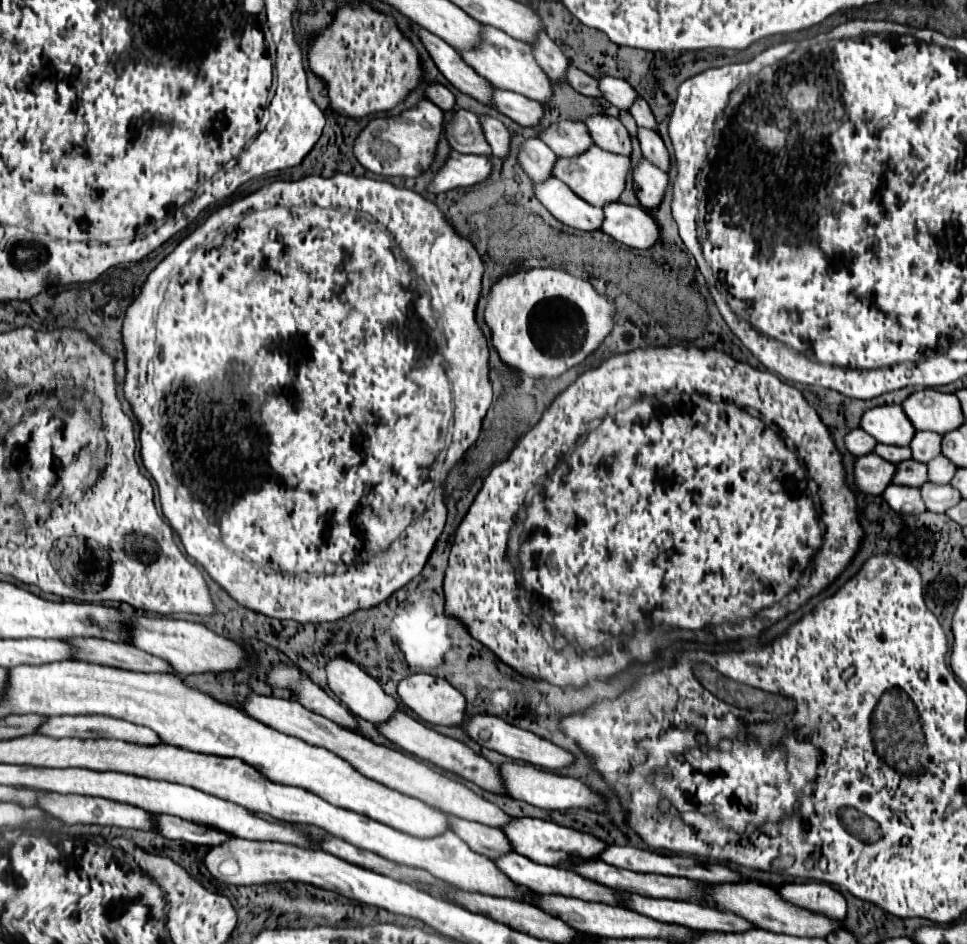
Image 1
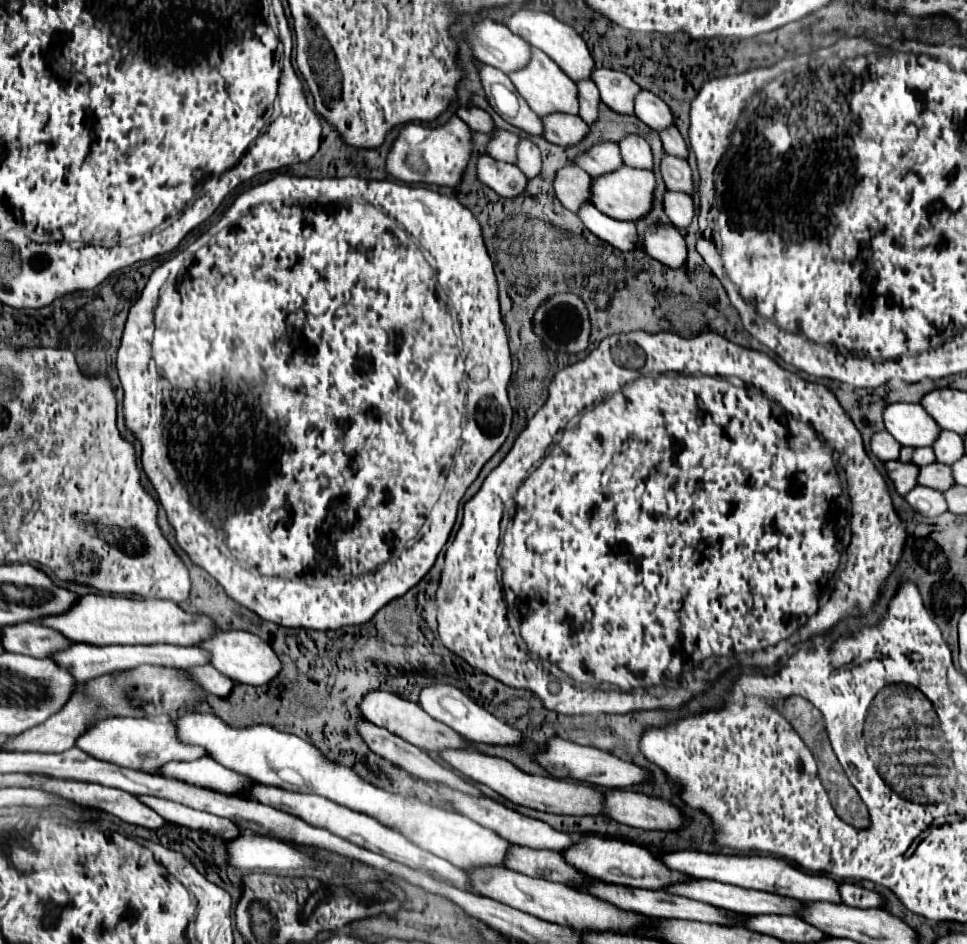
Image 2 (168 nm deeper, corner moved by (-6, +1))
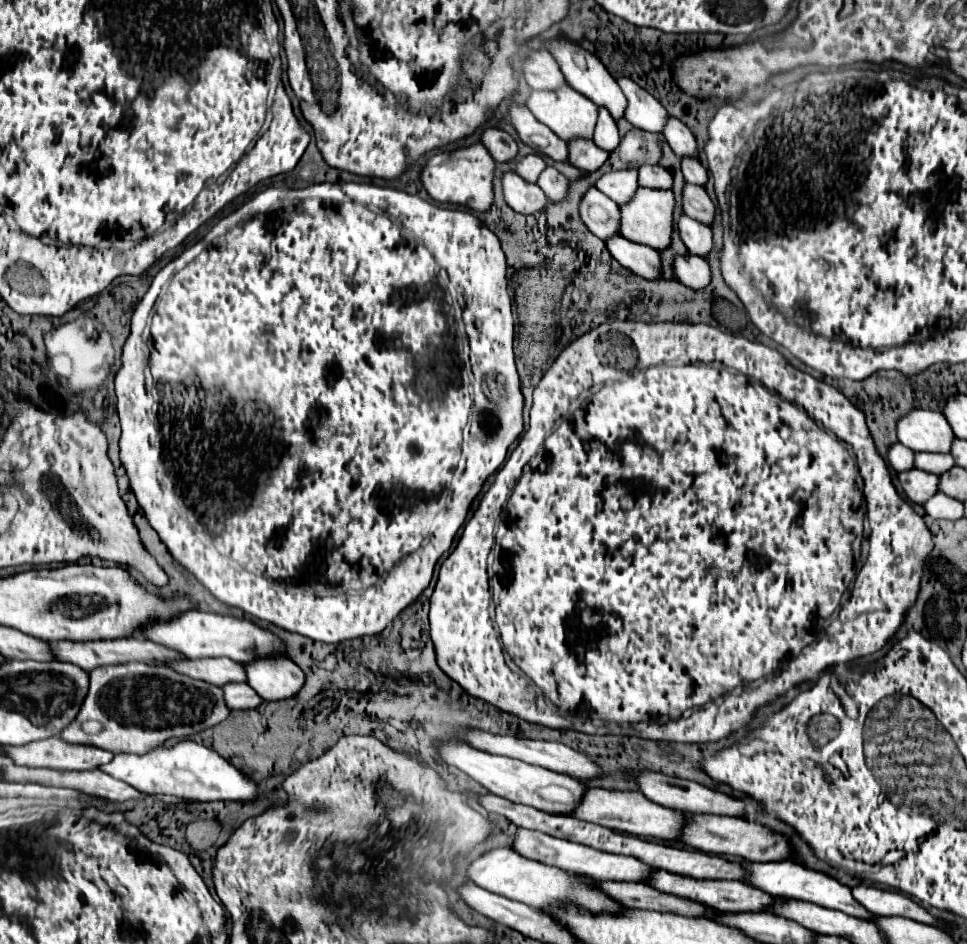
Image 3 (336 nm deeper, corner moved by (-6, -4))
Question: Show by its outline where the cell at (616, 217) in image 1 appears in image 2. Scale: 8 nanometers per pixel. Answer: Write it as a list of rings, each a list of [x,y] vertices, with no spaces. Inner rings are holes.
[[[650,225],[646,231],[646,253],[666,267],[686,265],[686,241],[674,225]]]

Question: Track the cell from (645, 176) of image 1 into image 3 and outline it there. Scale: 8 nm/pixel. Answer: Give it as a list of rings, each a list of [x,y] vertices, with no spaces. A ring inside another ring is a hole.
[[[680,214],[676,224],[678,224],[680,238],[686,244],[686,248],[690,250],[690,254],[706,256],[712,250],[712,232],[706,224],[702,224],[686,214]]]

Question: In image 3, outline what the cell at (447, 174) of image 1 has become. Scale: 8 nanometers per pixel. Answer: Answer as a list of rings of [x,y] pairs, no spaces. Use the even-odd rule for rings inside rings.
[[[516,172],[502,174],[502,194],[506,204],[520,214],[532,214],[546,206],[546,194],[538,188],[538,184],[522,180]]]

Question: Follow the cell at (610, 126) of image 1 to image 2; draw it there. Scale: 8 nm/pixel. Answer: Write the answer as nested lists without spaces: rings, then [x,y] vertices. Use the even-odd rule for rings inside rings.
[[[628,135],[626,139],[620,141],[620,151],[622,151],[622,159],[626,165],[630,165],[634,169],[652,171],[652,167],[654,167],[652,151],[650,151],[650,145],[642,137]]]

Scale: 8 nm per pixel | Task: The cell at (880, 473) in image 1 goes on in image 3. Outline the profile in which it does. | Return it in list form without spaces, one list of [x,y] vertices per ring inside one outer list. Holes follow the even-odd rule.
[[[906,470],[898,474],[900,486],[906,494],[908,500],[912,500],[914,504],[924,504],[930,496],[936,494],[936,484],[938,484],[938,476],[936,474],[926,474],[924,470]]]

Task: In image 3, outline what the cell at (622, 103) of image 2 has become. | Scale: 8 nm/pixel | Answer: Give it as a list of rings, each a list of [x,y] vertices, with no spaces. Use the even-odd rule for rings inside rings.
[[[626,76],[616,78],[616,82],[628,100],[624,118],[640,130],[660,132],[662,124],[668,116],[668,112],[662,108],[662,104],[652,94],[648,94],[644,88],[640,88],[636,82],[632,82]]]

